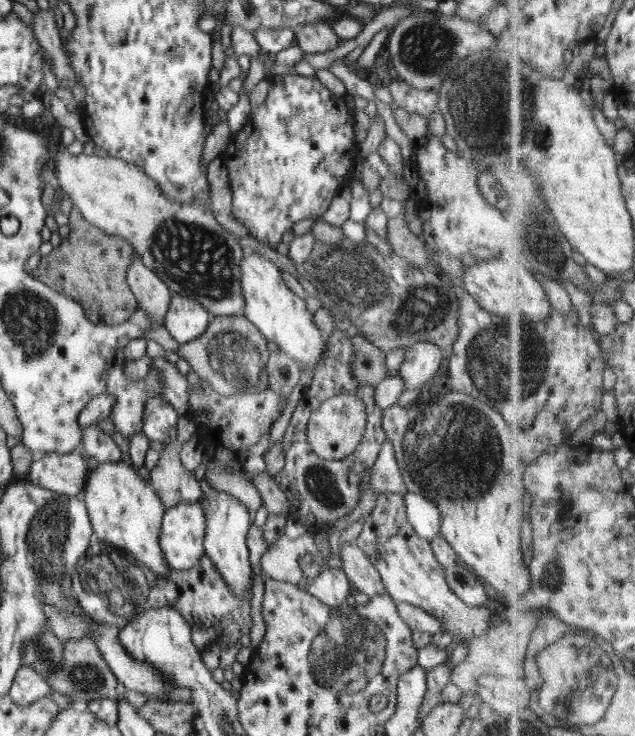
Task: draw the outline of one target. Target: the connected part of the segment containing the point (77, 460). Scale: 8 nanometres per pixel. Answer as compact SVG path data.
M44 452L39 460L30 465L28 480L33 485L41 486L52 492L76 496L83 491L85 480L91 471L90 464L84 460L79 452L60 454L58 452Z

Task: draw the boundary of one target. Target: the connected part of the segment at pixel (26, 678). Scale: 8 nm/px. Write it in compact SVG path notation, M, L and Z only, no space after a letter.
M20 665L8 695L15 705L25 707L50 694L50 688L45 678L33 666Z

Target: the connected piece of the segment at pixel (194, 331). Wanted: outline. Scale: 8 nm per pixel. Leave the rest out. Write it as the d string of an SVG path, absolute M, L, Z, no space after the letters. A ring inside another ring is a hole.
M173 294L164 325L172 338L182 345L202 336L210 319L210 314L200 303Z

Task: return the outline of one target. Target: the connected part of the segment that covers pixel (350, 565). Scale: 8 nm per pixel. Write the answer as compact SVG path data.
M340 541L342 569L353 589L360 590L369 597L385 592L385 586L367 554L355 543Z

